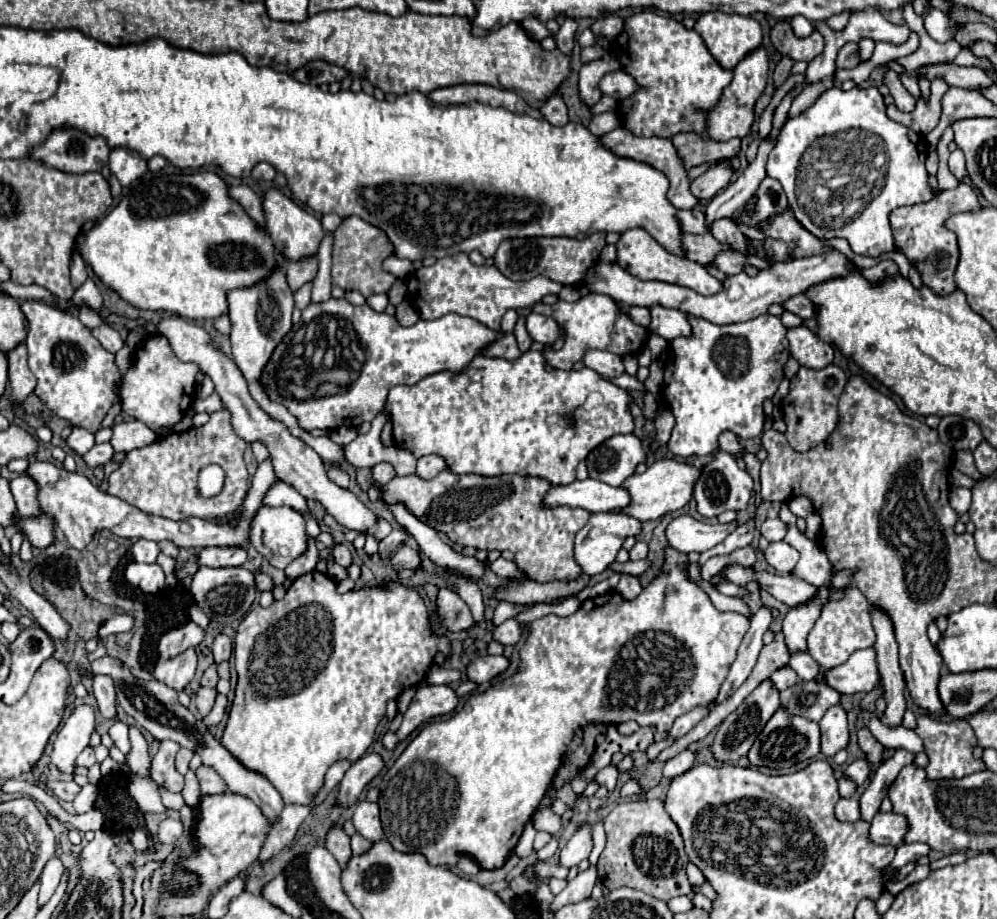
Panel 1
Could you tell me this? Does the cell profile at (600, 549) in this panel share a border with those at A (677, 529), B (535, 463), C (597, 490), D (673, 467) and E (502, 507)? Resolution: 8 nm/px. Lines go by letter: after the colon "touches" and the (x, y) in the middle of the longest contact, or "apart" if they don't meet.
A: apart
B: apart
C: touches (605, 511)
D: touches (630, 516)
E: touches (573, 545)

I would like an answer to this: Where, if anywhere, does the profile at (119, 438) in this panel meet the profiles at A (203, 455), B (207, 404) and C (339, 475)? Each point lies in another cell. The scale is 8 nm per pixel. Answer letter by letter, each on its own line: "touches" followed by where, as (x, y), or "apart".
A: touches (142, 446)
B: apart
C: apart

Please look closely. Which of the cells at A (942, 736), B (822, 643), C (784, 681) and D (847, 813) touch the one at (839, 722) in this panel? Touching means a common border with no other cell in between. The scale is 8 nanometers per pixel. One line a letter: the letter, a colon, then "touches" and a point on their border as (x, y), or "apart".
A: apart
B: apart
C: apart
D: apart

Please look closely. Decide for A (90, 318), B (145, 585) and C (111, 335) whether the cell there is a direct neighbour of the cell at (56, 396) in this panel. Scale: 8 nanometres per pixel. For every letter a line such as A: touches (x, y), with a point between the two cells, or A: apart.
A: touches (82, 322)
B: apart
C: touches (100, 343)

